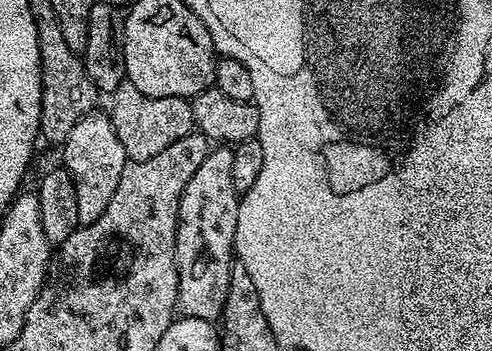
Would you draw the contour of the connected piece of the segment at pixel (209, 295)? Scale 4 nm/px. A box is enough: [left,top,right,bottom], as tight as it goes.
[176,146,240,321]

